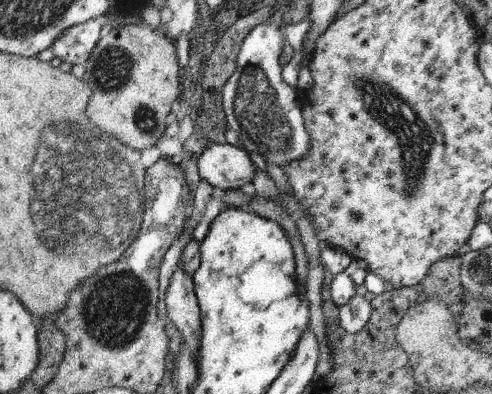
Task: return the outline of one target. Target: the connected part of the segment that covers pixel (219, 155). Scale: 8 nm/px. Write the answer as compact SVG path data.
M203 144L198 159L199 175L213 187L240 189L252 182L257 167L242 148L227 144Z

